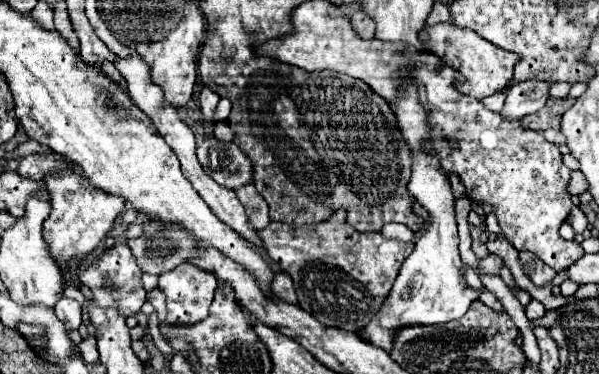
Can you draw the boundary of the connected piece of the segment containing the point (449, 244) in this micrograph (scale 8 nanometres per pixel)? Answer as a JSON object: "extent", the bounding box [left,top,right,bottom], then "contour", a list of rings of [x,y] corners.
{"extent":[360,81,480,353],"contour":[[[410,81],[404,85],[402,95],[398,103],[392,105],[398,125],[402,129],[402,135],[406,137],[410,149],[412,149],[412,179],[408,183],[408,191],[416,197],[416,201],[428,209],[430,221],[426,223],[426,229],[420,237],[416,237],[416,247],[412,255],[402,263],[400,273],[394,281],[394,287],[390,295],[386,297],[382,309],[378,315],[366,325],[364,331],[360,331],[360,337],[368,343],[382,347],[390,353],[394,345],[394,335],[398,329],[410,327],[410,325],[442,325],[454,319],[460,319],[472,301],[480,297],[480,291],[470,287],[464,277],[464,263],[460,261],[458,253],[458,229],[456,229],[456,217],[454,217],[454,197],[448,183],[448,177],[440,171],[438,157],[430,149],[428,141],[428,123],[426,123],[426,111],[422,109],[418,97],[416,97],[416,85]]]}

